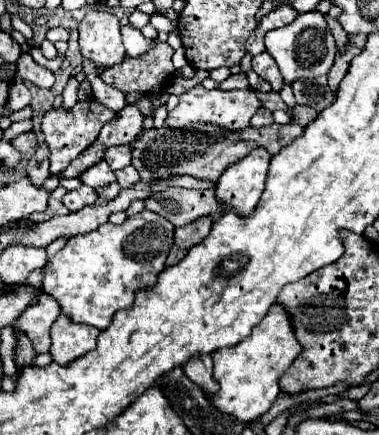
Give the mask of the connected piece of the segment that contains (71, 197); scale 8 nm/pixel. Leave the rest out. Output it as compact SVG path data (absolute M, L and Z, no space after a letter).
M80 185L78 189L68 191L68 193L64 195L62 203L64 203L70 211L80 211L80 209L92 205L96 199L98 199L98 195L96 195L96 191L94 191L92 187L88 187L88 185Z

